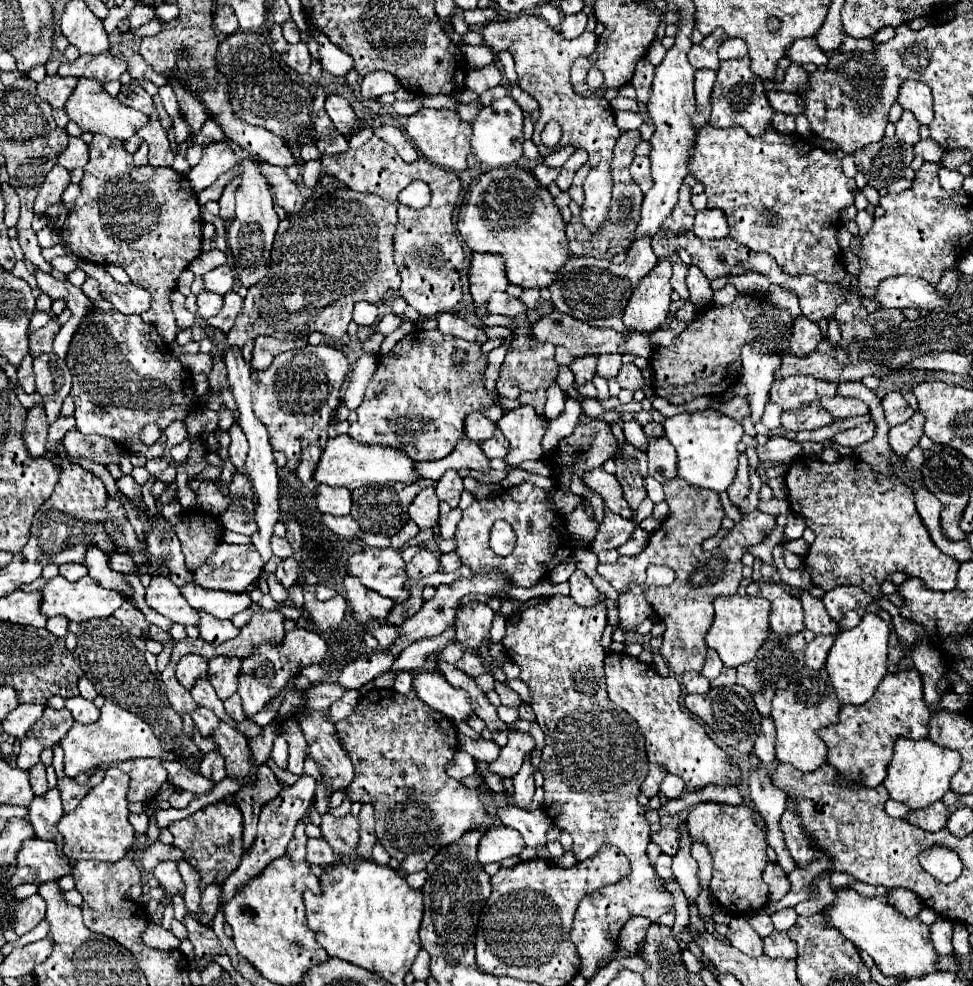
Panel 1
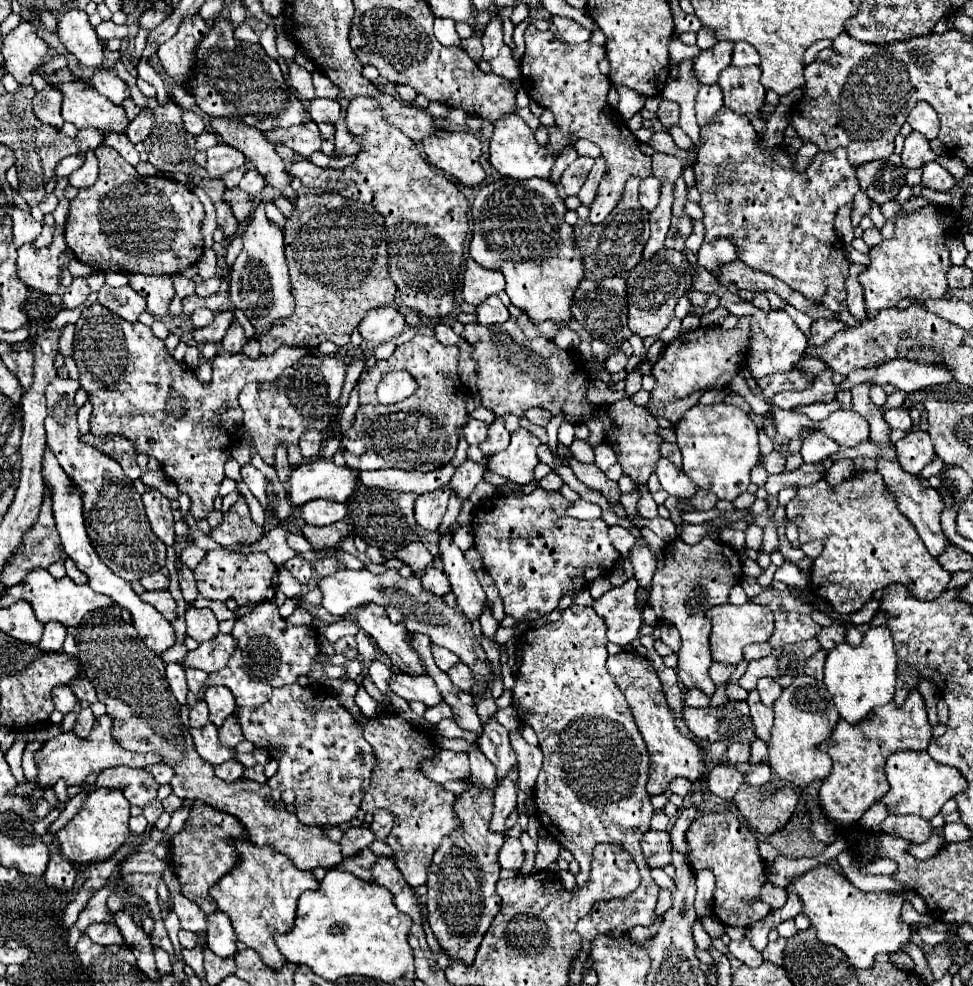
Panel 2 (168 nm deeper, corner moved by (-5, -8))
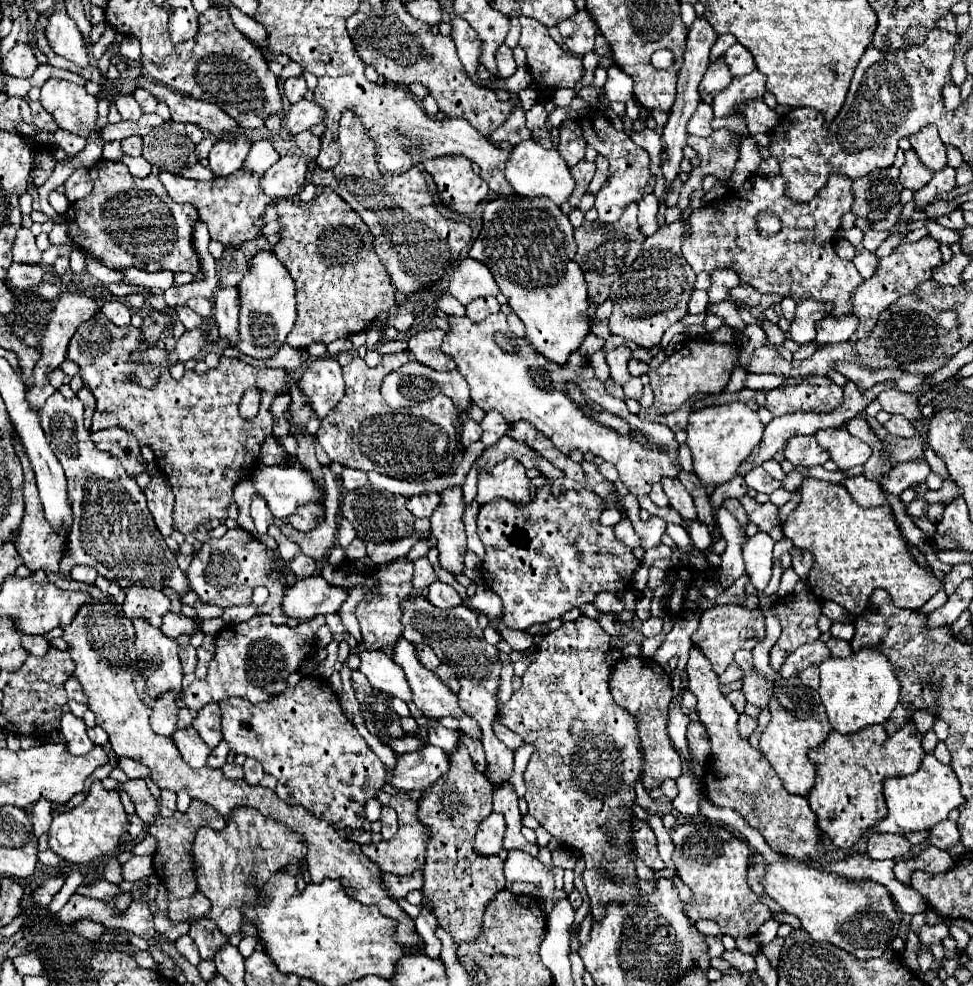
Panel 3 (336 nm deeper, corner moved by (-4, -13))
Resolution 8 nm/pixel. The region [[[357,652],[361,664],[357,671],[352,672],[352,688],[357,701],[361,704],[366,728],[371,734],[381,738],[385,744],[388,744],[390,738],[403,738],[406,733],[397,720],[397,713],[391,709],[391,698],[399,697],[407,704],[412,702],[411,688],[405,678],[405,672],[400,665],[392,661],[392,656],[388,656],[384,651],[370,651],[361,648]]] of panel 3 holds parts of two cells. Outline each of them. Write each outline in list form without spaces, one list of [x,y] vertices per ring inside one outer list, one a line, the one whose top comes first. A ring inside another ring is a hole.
[[[359,649],[361,660],[358,671],[367,677],[373,689],[386,693],[387,696],[402,699],[405,703],[412,702],[411,688],[405,678],[405,672],[392,661],[384,651]]]
[[[353,670],[352,673],[352,688],[357,701],[361,704],[368,731],[381,738],[385,744],[388,744],[390,738],[406,736],[397,720],[397,713],[391,709],[391,696],[373,689],[367,677],[358,670]]]

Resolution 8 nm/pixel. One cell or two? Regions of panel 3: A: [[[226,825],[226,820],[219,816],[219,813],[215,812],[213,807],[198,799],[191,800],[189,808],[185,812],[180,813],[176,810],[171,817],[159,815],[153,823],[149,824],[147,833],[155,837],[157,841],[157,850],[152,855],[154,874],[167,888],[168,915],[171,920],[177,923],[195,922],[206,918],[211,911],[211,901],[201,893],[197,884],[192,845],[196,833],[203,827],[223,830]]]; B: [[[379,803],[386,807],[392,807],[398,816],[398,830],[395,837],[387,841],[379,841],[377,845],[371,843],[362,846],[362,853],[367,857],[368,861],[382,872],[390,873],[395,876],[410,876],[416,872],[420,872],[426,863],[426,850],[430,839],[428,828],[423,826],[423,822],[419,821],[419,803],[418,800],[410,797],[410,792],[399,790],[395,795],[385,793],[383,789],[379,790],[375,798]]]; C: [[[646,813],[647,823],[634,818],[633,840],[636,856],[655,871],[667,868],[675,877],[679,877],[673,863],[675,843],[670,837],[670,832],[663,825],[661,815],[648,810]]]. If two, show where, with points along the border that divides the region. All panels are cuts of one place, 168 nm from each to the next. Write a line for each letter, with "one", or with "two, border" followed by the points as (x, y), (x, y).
A: one
B: one
C: two, border (648, 822), (647, 824), (656, 841), (657, 852), (666, 867)

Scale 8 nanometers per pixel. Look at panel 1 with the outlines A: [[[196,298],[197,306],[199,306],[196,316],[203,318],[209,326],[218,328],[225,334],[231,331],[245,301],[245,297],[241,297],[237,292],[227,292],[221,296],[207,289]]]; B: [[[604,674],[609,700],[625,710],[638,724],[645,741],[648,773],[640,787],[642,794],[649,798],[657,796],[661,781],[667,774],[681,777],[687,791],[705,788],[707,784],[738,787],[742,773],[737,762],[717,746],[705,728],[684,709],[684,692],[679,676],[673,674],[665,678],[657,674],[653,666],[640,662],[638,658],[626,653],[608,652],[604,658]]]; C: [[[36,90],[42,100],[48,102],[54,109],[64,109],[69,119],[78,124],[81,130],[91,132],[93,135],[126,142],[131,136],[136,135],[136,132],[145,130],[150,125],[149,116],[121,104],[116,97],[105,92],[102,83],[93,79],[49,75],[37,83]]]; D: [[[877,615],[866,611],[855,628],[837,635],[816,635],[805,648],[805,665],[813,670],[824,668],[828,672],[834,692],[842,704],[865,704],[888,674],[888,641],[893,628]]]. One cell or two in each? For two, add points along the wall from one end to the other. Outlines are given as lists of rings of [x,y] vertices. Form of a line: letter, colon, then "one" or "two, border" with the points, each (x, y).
A: two, border (223, 296), (223, 302), (219, 311), (206, 320)
B: one
C: two, border (79, 78), (63, 105), (64, 108)
D: two, border (836, 635), (826, 655), (824, 667)

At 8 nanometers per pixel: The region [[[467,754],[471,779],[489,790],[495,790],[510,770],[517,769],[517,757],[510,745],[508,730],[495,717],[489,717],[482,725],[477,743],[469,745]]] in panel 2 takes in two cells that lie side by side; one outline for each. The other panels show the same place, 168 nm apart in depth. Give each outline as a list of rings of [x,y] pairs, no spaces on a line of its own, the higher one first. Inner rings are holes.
[[[495,717],[482,725],[482,733],[477,741],[482,754],[496,767],[496,782],[507,776],[510,770],[517,769],[517,757],[510,745],[509,733]]]
[[[478,743],[469,745],[467,754],[469,756],[471,779],[477,785],[488,787],[489,790],[495,790],[497,787],[496,767],[482,754]]]

